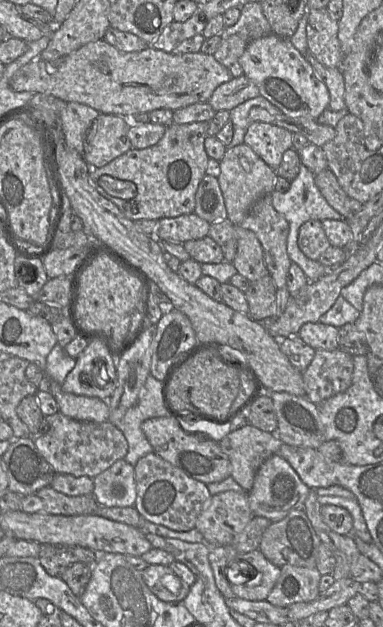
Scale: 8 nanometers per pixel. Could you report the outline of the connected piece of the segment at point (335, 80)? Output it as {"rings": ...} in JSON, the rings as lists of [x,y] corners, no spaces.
{"rings":[[[307,50],[305,54],[305,58],[312,66],[318,78],[328,88],[330,96],[329,108],[332,111],[340,111],[346,108],[345,82],[340,67],[329,68],[324,66],[309,52],[309,50]]]}

